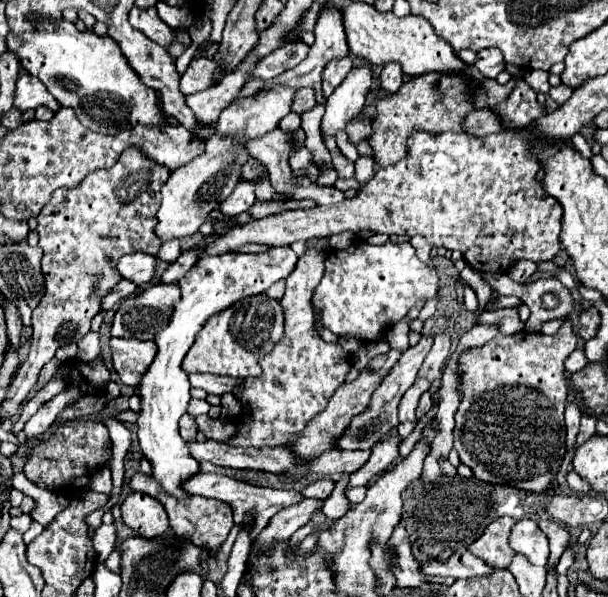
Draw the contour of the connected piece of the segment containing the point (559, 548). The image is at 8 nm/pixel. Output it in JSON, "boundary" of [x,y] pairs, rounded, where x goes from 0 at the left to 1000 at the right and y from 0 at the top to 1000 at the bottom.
{"boundary":[[[887,871],[887,884],[896,891],[903,915],[906,915],[906,928],[903,928],[903,945],[900,955],[919,945],[919,935],[926,928],[926,921],[936,915],[936,891],[929,884],[923,884],[916,874],[910,871]]]}

